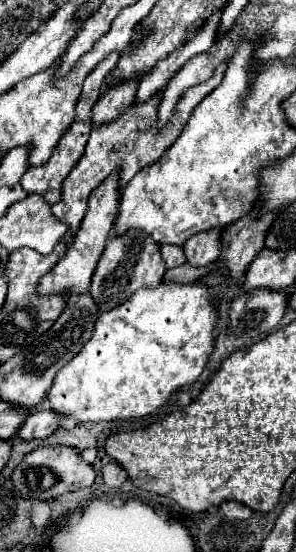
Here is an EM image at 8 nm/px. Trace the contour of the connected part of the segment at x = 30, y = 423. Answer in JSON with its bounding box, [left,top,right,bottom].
[16,410,60,440]

